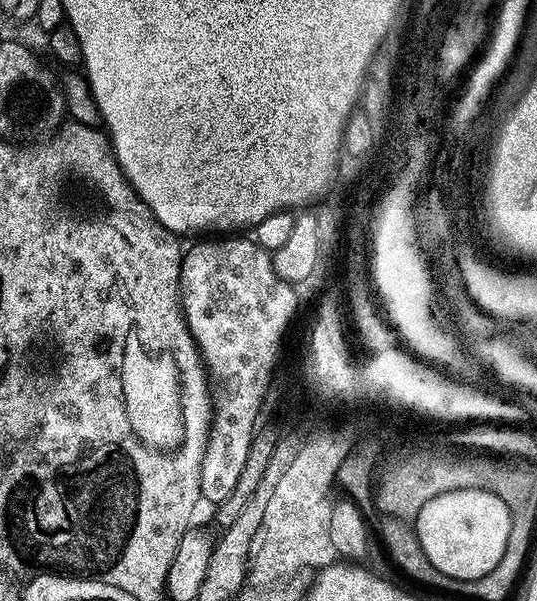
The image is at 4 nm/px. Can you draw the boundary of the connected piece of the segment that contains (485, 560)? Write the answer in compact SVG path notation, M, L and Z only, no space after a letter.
M487 490L446 491L417 509L419 543L440 572L462 582L474 582L497 571L504 548L512 542L510 513L500 496Z

